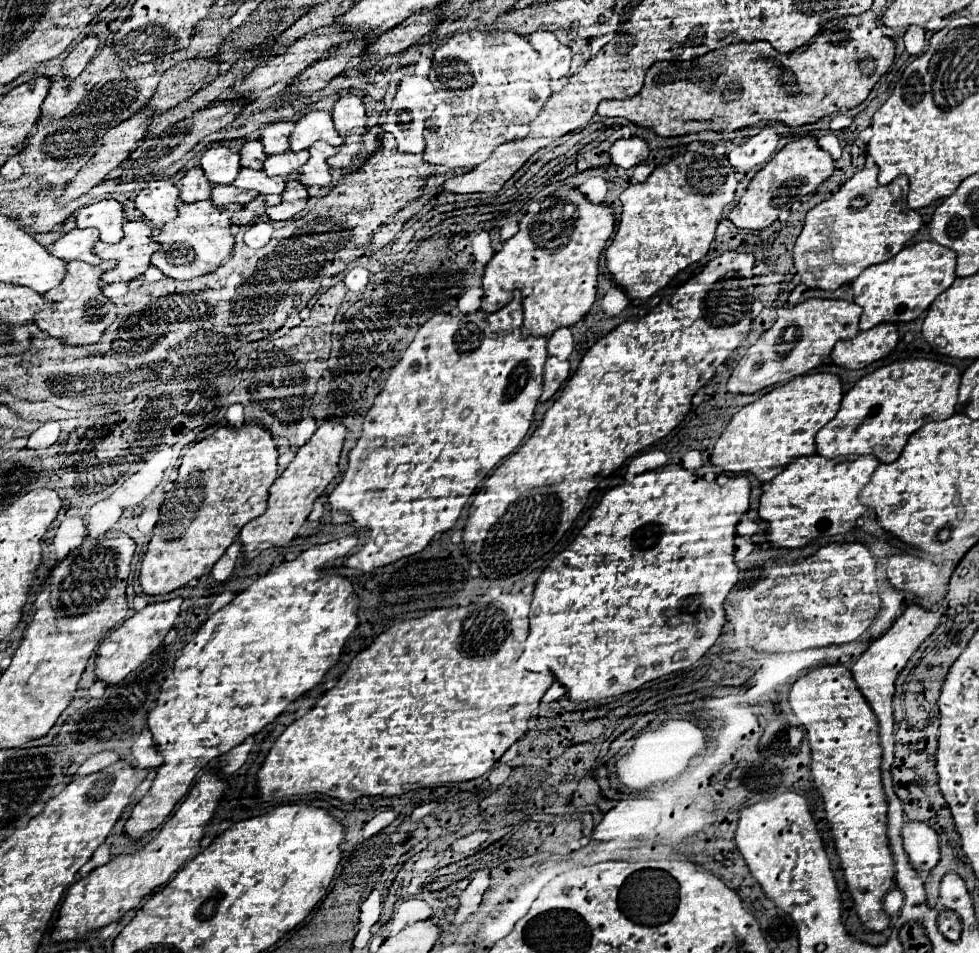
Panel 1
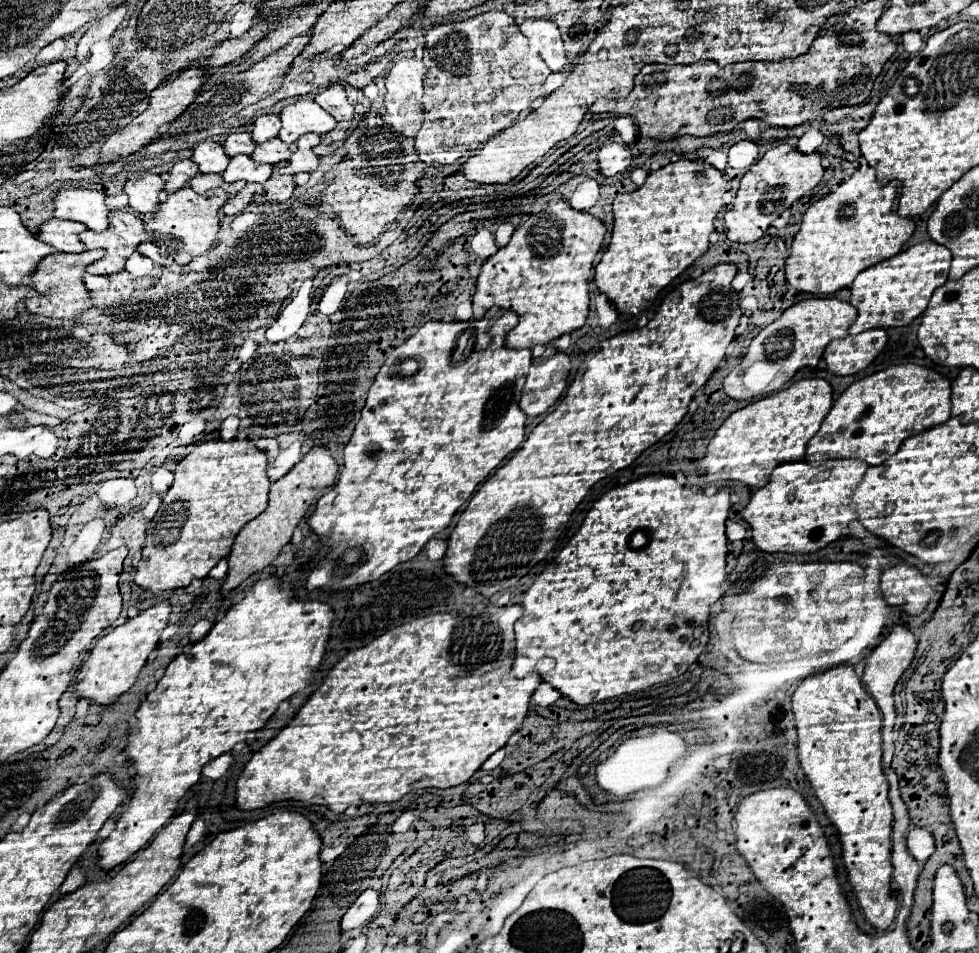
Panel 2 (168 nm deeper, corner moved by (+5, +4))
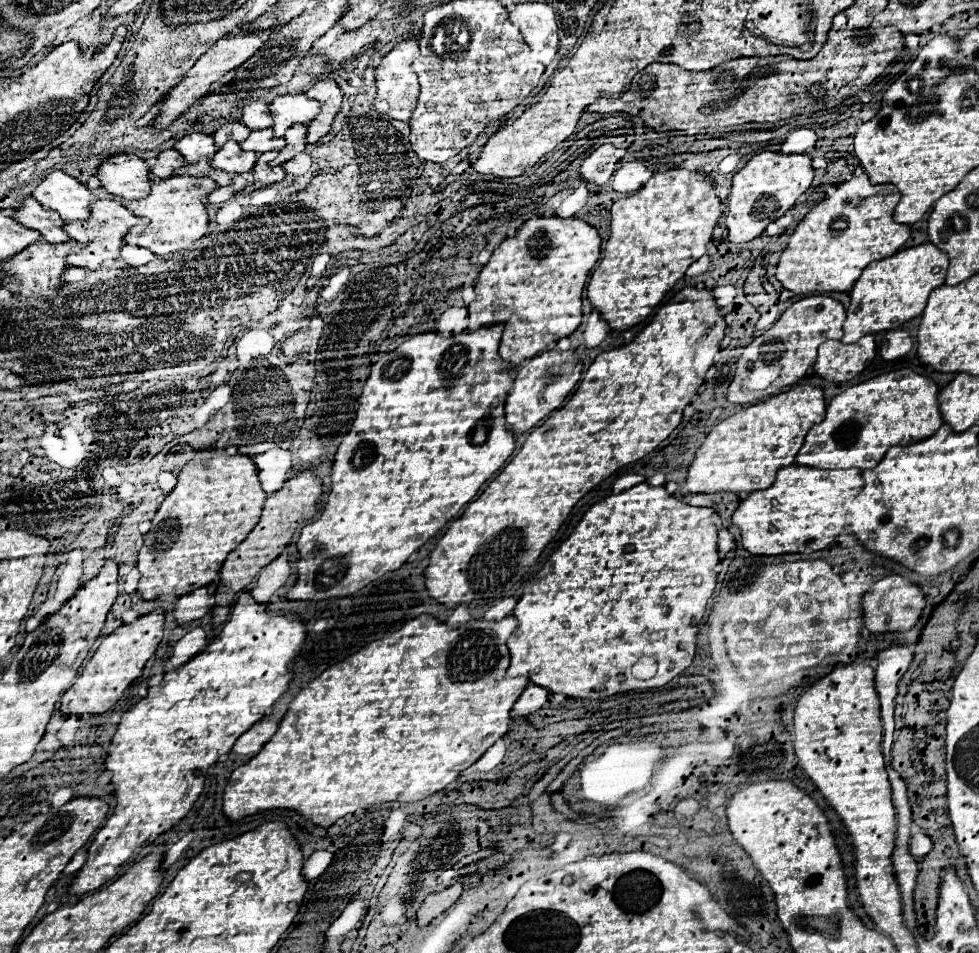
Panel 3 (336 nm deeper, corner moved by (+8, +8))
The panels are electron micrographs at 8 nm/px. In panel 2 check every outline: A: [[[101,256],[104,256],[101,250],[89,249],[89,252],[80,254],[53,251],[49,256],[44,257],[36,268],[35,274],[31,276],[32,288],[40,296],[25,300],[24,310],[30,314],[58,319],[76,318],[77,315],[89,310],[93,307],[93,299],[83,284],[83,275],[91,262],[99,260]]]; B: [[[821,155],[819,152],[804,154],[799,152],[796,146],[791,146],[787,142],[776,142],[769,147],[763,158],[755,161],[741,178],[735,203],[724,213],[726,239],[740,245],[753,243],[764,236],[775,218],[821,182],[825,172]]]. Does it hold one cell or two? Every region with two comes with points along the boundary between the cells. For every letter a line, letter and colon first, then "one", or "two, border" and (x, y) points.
A: one
B: one

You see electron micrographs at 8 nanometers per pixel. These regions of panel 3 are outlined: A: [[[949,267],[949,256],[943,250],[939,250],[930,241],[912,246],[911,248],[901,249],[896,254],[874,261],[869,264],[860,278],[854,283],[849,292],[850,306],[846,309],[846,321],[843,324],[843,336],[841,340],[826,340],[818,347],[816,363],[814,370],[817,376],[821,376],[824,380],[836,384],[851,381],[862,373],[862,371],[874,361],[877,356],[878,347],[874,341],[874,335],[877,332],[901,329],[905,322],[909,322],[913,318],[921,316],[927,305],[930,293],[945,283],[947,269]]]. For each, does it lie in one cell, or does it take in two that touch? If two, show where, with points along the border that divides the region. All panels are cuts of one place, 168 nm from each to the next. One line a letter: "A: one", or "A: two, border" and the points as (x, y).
A: two, border (873, 335), (864, 335), (852, 343), (844, 343), (840, 340)

